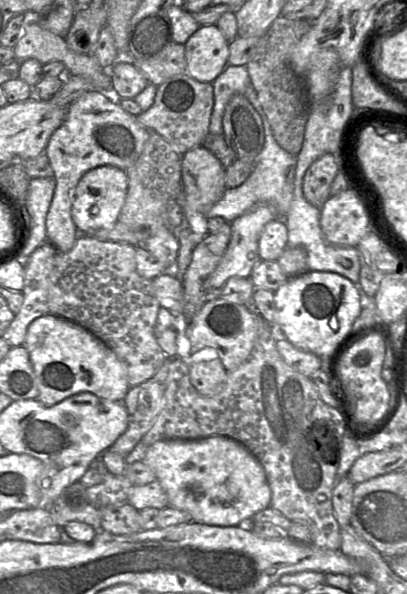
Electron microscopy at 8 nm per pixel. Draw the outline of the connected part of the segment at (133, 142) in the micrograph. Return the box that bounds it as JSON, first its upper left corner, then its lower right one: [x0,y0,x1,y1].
[44,91,149,252]

